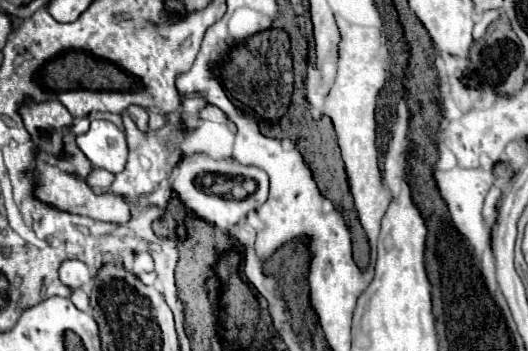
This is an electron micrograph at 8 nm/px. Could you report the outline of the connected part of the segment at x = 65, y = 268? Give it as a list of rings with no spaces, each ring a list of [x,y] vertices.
[[[64,261],[60,265],[60,281],[70,289],[84,287],[86,283],[90,283],[90,279],[92,271],[82,261]]]

